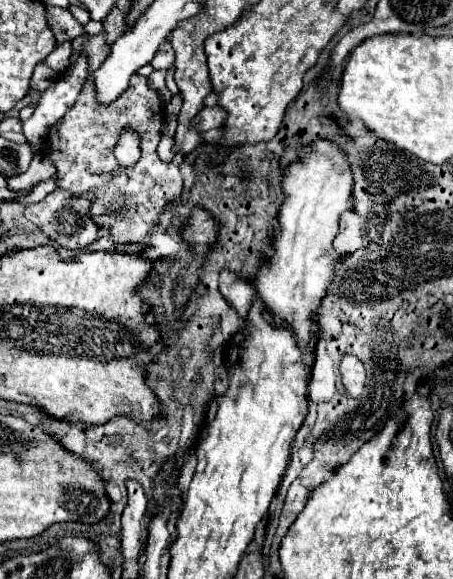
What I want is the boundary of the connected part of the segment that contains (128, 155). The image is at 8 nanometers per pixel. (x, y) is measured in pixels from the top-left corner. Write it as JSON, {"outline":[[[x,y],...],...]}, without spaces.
{"outline":[[[126,129],[122,133],[122,143],[116,143],[114,155],[120,165],[120,171],[126,171],[128,167],[136,165],[136,161],[140,159],[140,139],[132,129]]]}

